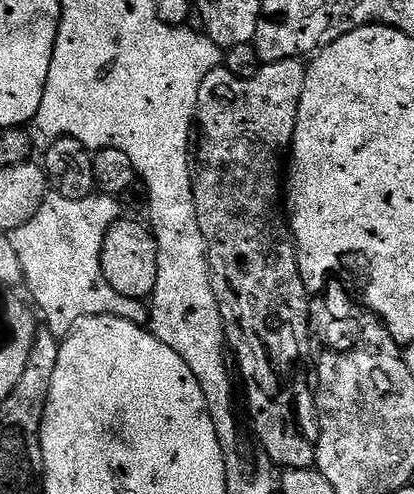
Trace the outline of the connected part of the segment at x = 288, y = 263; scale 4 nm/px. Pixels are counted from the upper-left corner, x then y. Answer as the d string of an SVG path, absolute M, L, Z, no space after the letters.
M299 59L264 64L254 78L245 80L230 74L230 70L223 66L215 68L202 78L190 137L196 217L208 247L208 273L212 279L212 293L222 314L224 338L234 357L239 379L240 376L244 379L242 392L248 395L252 432L265 454L273 460L271 463L280 470L316 468L315 443L300 433L296 408L292 405L292 392L288 389L292 371L300 360L300 347L308 336L310 293L302 282L296 242L282 207L282 176L280 180L280 167L283 164L285 167L292 146L305 82L306 68Z

